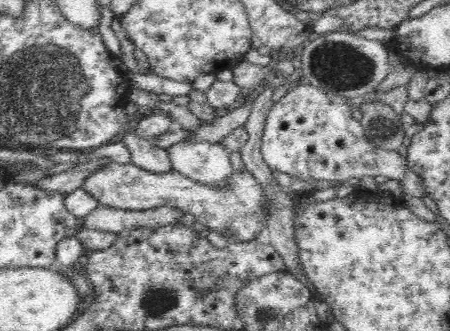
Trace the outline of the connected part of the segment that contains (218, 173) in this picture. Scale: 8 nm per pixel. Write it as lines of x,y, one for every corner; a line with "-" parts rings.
182,141
167,151
173,169
199,183
219,187
233,173
230,153
220,143

